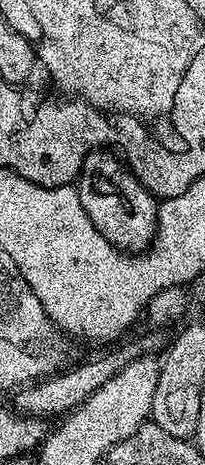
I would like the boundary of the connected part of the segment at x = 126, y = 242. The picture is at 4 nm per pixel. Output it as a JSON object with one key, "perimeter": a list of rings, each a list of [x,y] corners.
{"perimeter":[[[107,151],[92,153],[83,164],[82,176],[77,185],[79,198],[81,207],[85,207],[85,215],[89,215],[93,227],[97,227],[97,231],[101,231],[105,239],[109,239],[114,249],[122,249],[132,255],[139,255],[150,249],[158,231],[160,202],[155,194],[149,192],[130,173],[118,156]]]}

